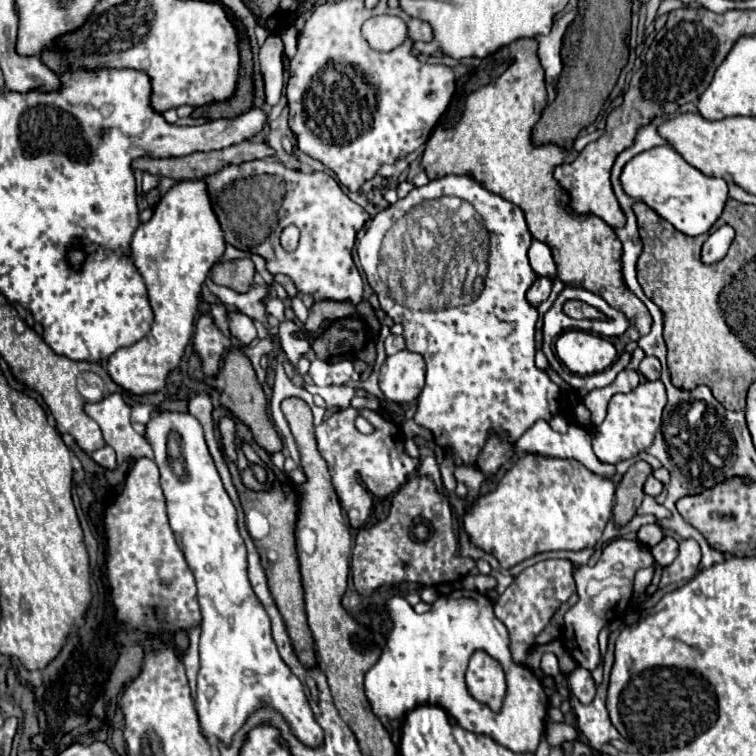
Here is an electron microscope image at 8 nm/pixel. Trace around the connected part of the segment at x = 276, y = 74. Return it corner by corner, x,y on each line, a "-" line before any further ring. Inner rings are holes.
269,36
267,42
259,50
259,62
261,62
261,74
265,82
265,102
269,106
275,106
281,98
283,90
283,42
279,36

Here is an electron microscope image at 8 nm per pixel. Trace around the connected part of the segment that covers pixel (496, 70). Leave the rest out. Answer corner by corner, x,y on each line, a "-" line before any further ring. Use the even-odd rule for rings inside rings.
519,38
499,52
481,60
481,78
471,78
473,92
465,96
465,108
461,120
453,128
435,128
431,138
427,140
421,156
421,166
429,180
443,178
450,174
471,176
475,182
485,186
489,192
517,204
523,214
531,236
539,242
545,242
551,248
553,260
557,264
557,278
565,286
585,288
593,294
601,294
601,298
623,312
629,320
629,328
625,332
625,340
639,340
651,330
651,314
645,304
623,284
621,276
621,242
615,236
613,228
607,226
597,216
581,216
569,210
569,194
559,186
553,178
555,166
563,164
565,150
555,144
533,146
531,144
531,128
537,124
543,108
547,106
547,90
545,90
545,74
537,58
537,40
535,38

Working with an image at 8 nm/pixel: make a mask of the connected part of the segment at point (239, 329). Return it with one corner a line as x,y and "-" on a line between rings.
229,312
229,322
231,322
231,334
243,344
251,344
257,338
253,320
249,316
245,316
243,312

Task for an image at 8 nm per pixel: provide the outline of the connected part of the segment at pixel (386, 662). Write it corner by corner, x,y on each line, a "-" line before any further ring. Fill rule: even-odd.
453,590
451,594
439,596
425,614
417,614
405,598
393,596
385,602
385,608
380,613
380,618
389,620
393,626
391,626
387,650
383,650
383,654
379,656
375,666
365,674
365,694
371,702
375,716
403,718
413,708
431,704
431,706
439,706
439,708
447,710
465,730
485,734
489,738
493,738
495,742
499,742
501,746
509,748
511,752
535,752
537,750
541,734
545,730
549,698
547,698
541,682
533,676
533,672
527,666
515,664
511,660
507,628
495,618
493,604
489,602
487,596
479,594
477,590
-
475,650
485,650
489,656
499,660
505,670
507,694
505,694
505,700
503,700
503,706
499,712
493,712
489,706
477,702
467,690
465,670
467,670
469,658

